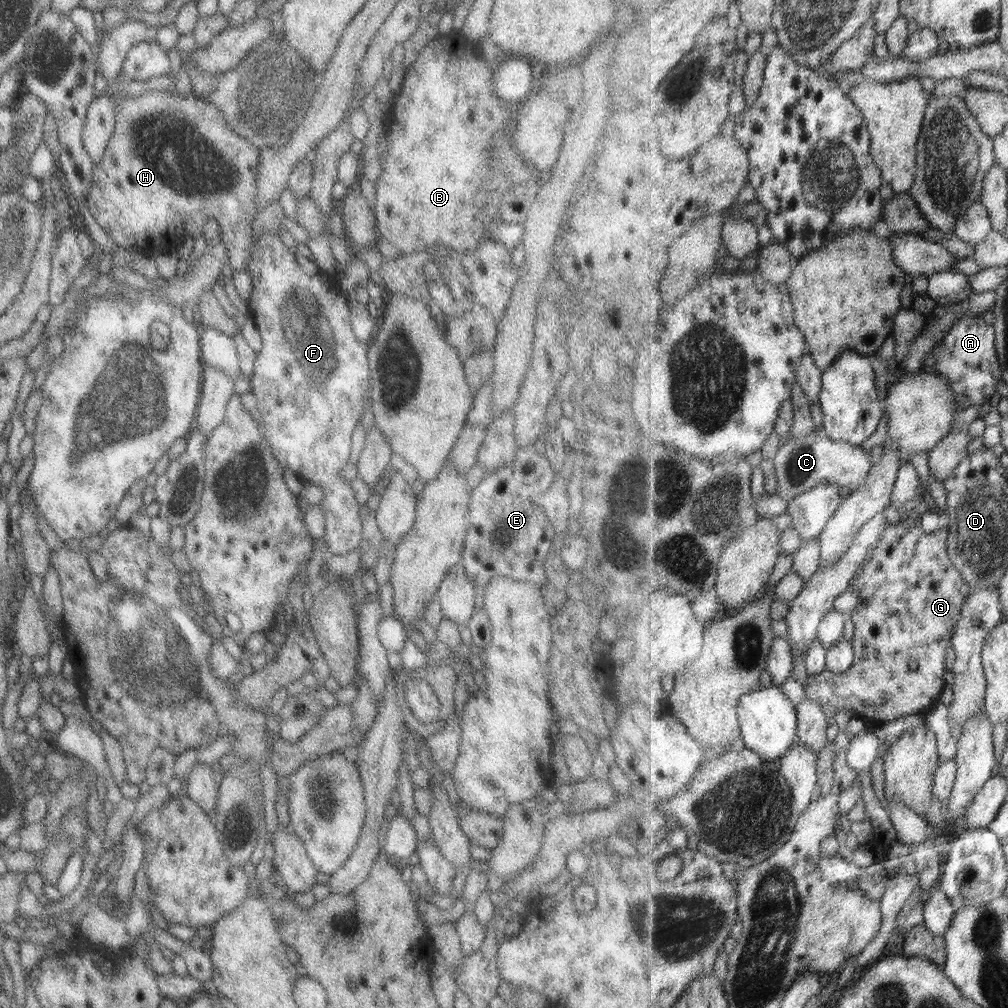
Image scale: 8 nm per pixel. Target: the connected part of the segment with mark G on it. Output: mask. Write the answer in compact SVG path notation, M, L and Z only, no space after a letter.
M891 520L891 523L889 523L882 532L881 540L878 542L876 549L871 553L869 558L864 560L861 568L858 568L857 574L854 574L854 577L850 580L849 588L854 588L854 590L858 592L859 598L861 598L861 600L859 600L859 606L857 606L855 612L851 614L851 619L855 626L852 639L855 649L855 662L849 670L842 673L825 671L816 675L810 675L807 685L805 685L805 696L810 698L813 702L820 704L820 707L824 710L829 720L833 722L833 716L835 716L839 710L848 710L851 716L854 715L860 718L867 717L873 718L873 720L880 720L883 724L904 716L926 713L926 711L930 710L939 701L943 688L945 688L946 683L950 680L950 673L947 670L947 666L945 666L945 656L947 656L949 647L952 646L953 632L955 632L955 626L961 618L963 605L967 603L967 598L969 598L972 593L972 588L966 583L966 579L963 578L961 570L958 570L958 567L954 565L954 559L951 558L948 546L948 529L937 529L935 532L929 533L921 524L918 524L918 526L914 524L913 526L907 527L904 524L901 525Z

